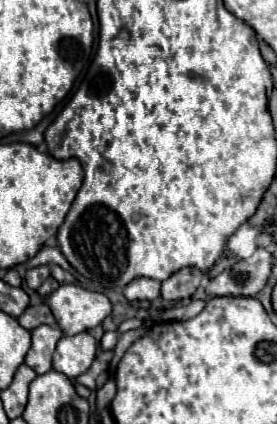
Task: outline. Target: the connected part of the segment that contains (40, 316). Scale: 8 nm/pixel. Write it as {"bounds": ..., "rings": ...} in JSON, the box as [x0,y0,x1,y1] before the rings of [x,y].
{"bounds":[17,304,57,330],"rings":[[[39,304],[39,306],[29,306],[29,310],[25,310],[25,314],[21,314],[21,318],[17,318],[19,324],[27,330],[33,330],[41,324],[47,324],[47,326],[57,326],[51,310],[47,304]]]}

